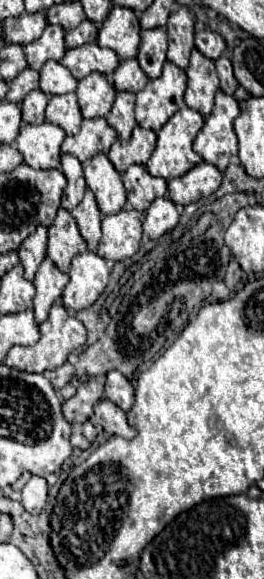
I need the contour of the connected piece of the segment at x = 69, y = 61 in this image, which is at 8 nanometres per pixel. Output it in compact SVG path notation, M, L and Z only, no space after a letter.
M84 43L80 47L66 49L66 55L60 61L76 79L86 77L92 71L98 71L106 77L112 77L114 69L120 63L120 57L112 49L102 49L96 43Z

